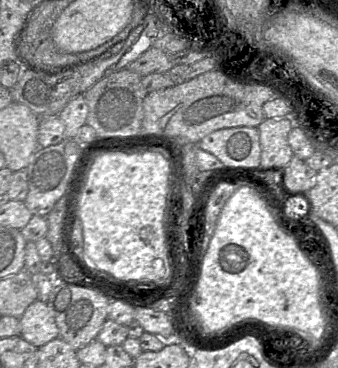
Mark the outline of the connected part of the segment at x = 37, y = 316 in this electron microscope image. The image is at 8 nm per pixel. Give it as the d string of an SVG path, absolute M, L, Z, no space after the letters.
M43 300L32 302L19 318L20 336L36 347L59 337L54 315Z

